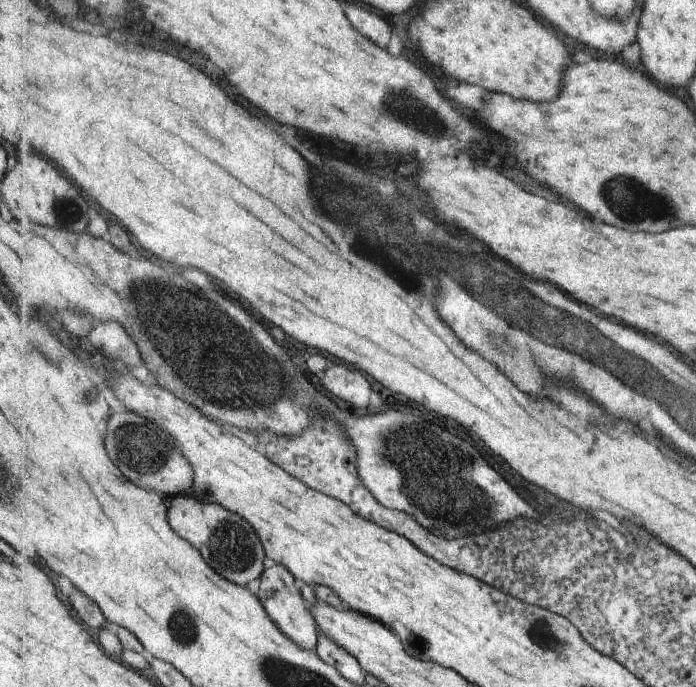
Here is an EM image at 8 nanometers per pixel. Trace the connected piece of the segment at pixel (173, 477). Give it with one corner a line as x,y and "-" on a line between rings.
117,412
109,422
107,450
113,462
123,470
123,474
143,488
153,488
157,492
169,494
173,498
180,494
190,494
193,486
193,466
183,456
179,445
173,438
157,428
155,422
135,414
135,412

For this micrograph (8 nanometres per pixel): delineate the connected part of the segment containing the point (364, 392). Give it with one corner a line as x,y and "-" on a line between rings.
347,364
329,366
320,383
346,407
363,408
371,402
371,382
363,372

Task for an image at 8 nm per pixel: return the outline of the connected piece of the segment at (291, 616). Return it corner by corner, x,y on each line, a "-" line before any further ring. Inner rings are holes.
277,564
271,566
263,572
261,578
261,586
259,586
259,594
257,595
260,601
266,606
270,617
279,625
279,628
291,640
294,640
298,645
309,650
316,650
319,640
319,628
315,620
314,614
309,614
309,610
303,606
303,598
301,598
301,590
297,588
297,580
293,578
293,574

